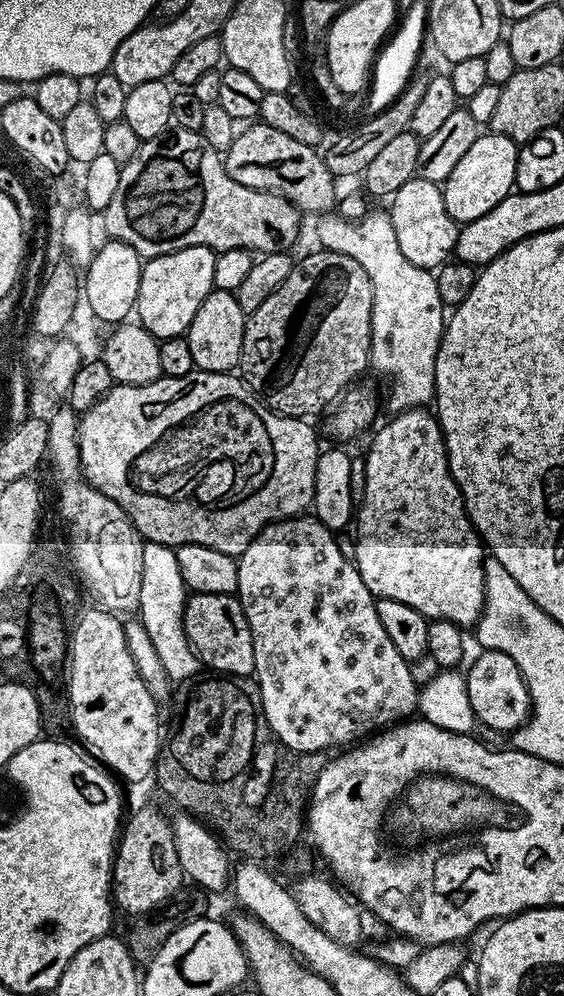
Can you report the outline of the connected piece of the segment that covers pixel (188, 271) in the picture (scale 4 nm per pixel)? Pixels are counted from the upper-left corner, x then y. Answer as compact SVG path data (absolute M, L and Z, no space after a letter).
M190 246L170 254L153 256L143 261L140 285L134 309L135 319L157 340L184 336L198 306L214 290L214 262L217 253L206 246Z

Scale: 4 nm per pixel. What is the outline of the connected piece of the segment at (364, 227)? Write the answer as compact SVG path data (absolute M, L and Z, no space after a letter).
M369 211L368 215L364 216L361 220L343 220L339 214L324 214L319 217L319 220L319 247L330 252L341 252L350 258L354 258L354 262L358 262L358 266L362 266L362 270L366 270L366 278L370 278L372 283L372 359L370 361L370 368L373 373L376 371L378 375L392 380L388 384L388 404L392 407L391 411L393 413L407 412L409 408L431 405L436 395L436 383L434 382L436 355L440 349L440 340L444 337L444 329L446 327L446 305L442 302L442 298L438 298L438 286L436 285L435 275L429 269L414 266L414 262L410 262L410 258L406 258L406 254L402 254L402 250L398 250L398 238L394 235L392 218L387 211Z

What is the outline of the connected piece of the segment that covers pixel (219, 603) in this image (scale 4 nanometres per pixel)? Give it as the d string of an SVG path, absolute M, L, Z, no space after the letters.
M191 593L184 602L184 633L205 669L245 678L255 673L254 638L246 622L244 607L235 595Z

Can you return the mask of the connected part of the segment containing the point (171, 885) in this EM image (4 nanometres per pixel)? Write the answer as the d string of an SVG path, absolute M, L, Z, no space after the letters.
M140 808L129 820L127 817L114 852L112 884L115 903L128 912L136 912L132 914L151 914L181 891L180 880L184 879L175 850L171 819L156 808Z

